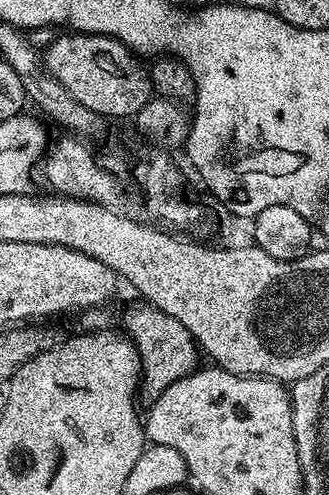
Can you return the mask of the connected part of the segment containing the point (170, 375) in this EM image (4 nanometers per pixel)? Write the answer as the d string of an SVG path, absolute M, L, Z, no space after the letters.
M138 304L131 305L124 311L124 327L122 328L130 341L135 344L136 351L139 352L138 400L150 403L161 396L170 385L177 383L177 379L195 372L200 364L201 350L190 331L181 327L181 323L173 319L173 315L165 315L165 311L161 311L156 305Z

